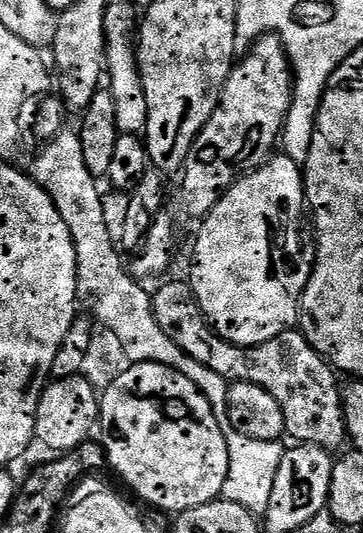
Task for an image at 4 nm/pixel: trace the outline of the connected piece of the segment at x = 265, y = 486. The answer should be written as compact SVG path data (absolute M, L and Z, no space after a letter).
M63 130L47 143L44 143L37 156L25 166L26 173L37 181L42 188L48 192L59 214L63 216L63 222L67 222L67 230L71 232L75 254L77 255L77 282L78 285L90 288L97 295L97 312L101 315L101 322L107 332L117 335L121 340L121 345L130 360L134 363L153 363L165 365L174 372L180 373L186 377L196 388L200 389L202 394L207 397L209 405L212 406L212 413L215 420L223 432L224 440L228 446L228 478L226 487L228 489L238 488L243 494L253 494L253 502L259 508L268 509L272 505L274 497L274 479L277 476L277 465L279 463L279 448L274 441L257 440L247 438L246 435L239 434L234 428L234 424L229 416L229 385L228 379L224 378L222 373L215 372L213 369L195 361L189 357L175 342L165 334L159 326L153 312L152 293L148 292L139 284L136 279L128 278L125 280L125 272L121 269L121 264L117 261L118 249L113 244L110 235L107 232L106 219L103 218L103 200L102 189L97 189L99 184L98 177L93 176L87 168L86 159L83 158L83 146L76 131L68 132Z

